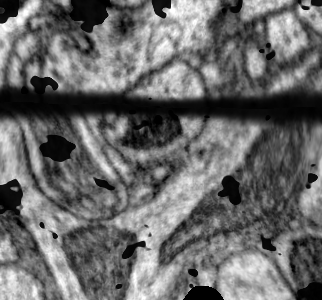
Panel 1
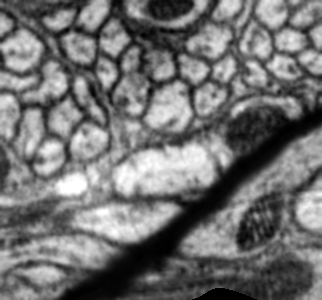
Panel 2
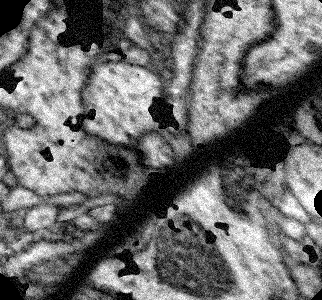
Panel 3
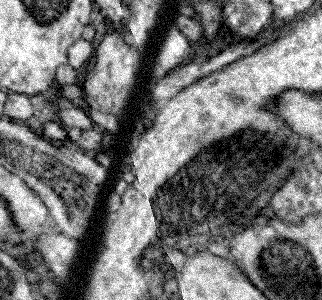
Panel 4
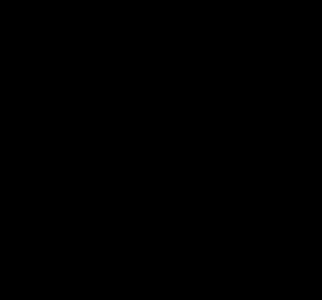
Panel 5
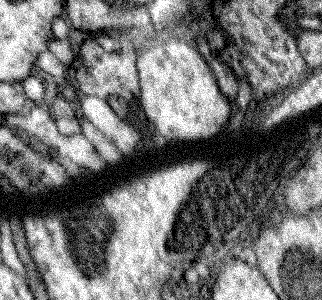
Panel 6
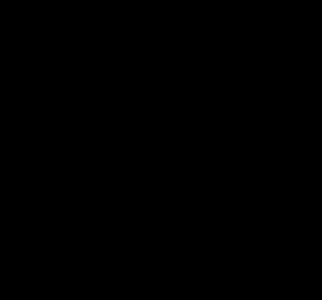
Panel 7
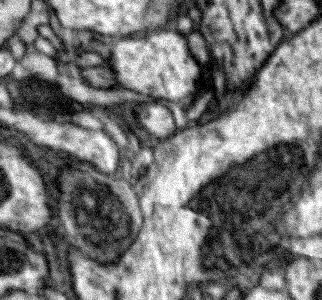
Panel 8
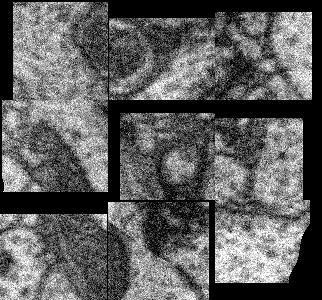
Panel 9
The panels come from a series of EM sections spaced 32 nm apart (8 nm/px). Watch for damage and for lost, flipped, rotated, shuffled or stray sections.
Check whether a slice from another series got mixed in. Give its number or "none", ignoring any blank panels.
2

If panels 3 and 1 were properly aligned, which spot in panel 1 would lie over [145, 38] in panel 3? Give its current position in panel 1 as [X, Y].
[225, 66]

